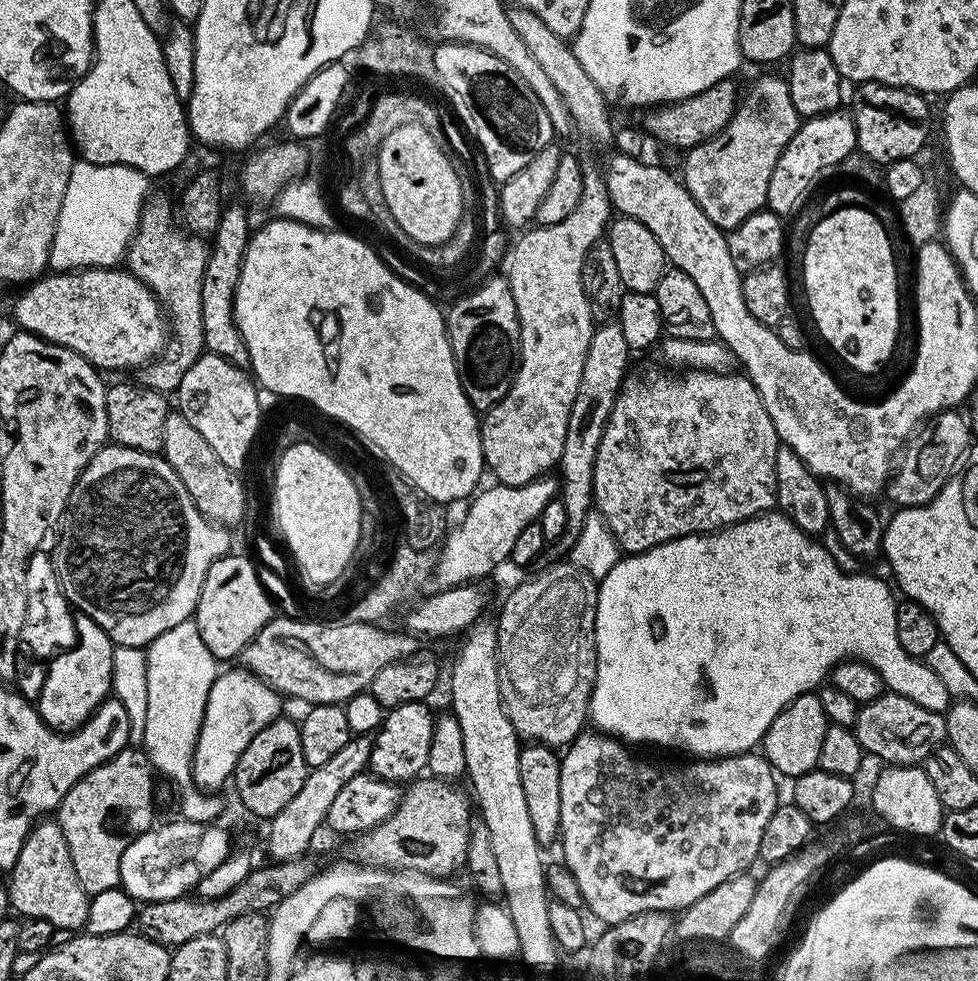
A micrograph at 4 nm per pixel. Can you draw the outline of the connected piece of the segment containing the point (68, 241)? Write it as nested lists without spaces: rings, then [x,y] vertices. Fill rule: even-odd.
[[[80,158],[70,170],[70,186],[62,198],[48,268],[53,273],[82,268],[115,268],[125,259],[128,244],[149,199],[149,177],[121,164],[92,164]]]

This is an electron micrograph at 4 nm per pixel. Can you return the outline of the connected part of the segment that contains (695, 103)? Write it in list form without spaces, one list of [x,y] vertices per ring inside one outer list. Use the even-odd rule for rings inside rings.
[[[735,79],[720,80],[714,86],[702,90],[685,100],[673,100],[671,104],[652,106],[643,113],[642,128],[649,137],[661,140],[672,148],[687,150],[697,148],[727,126],[730,118],[736,113],[738,91],[736,92]]]

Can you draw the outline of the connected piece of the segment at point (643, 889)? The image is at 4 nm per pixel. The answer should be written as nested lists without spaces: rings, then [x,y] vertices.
[[[585,730],[580,735],[574,737],[571,744],[567,745],[566,751],[560,756],[560,773],[562,774],[562,818],[560,819],[560,835],[559,843],[564,843],[564,856],[562,862],[570,870],[570,874],[574,874],[574,878],[578,881],[578,886],[582,889],[582,898],[584,899],[584,908],[589,913],[593,912],[598,919],[601,920],[601,925],[607,926],[617,924],[626,918],[634,918],[634,914],[642,914],[650,910],[658,910],[659,912],[667,912],[669,914],[679,913],[685,908],[689,908],[694,902],[698,902],[698,898],[702,898],[702,894],[710,894],[710,890],[714,890],[714,886],[718,886],[718,882],[726,882],[726,878],[737,876],[742,871],[751,869],[752,863],[757,863],[760,855],[760,847],[762,846],[762,834],[766,830],[766,821],[769,820],[770,814],[774,814],[778,797],[776,797],[776,780],[778,781],[778,773],[770,766],[768,759],[759,751],[753,750],[750,752],[739,752],[733,756],[717,756],[715,758],[692,758],[681,768],[663,768],[660,764],[651,764],[648,760],[643,760],[640,756],[635,756],[633,749],[627,743],[621,742],[617,737],[607,735],[599,730]]]

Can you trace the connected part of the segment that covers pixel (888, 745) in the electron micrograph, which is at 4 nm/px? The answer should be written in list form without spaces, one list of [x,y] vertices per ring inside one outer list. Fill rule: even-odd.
[[[887,690],[868,704],[861,704],[854,731],[865,753],[869,757],[877,756],[888,766],[919,765],[948,739],[941,713],[925,710],[918,706],[918,702],[910,702],[910,698],[902,698],[902,694]]]

